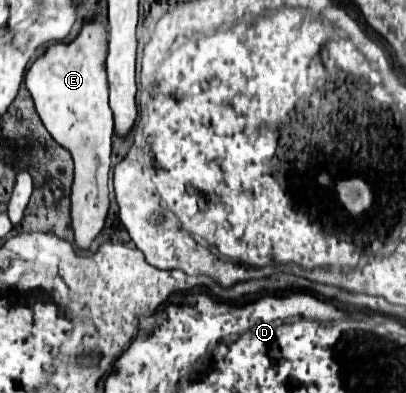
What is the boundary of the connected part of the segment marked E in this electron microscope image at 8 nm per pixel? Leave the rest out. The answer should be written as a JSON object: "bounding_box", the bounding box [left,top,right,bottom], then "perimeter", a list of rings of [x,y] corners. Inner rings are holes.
{"bounding_box":[25,16,113,250],"perimeter":[[[101,16],[89,18],[73,42],[51,44],[25,74],[25,86],[35,102],[35,110],[47,132],[67,148],[75,162],[75,180],[71,186],[71,228],[75,246],[89,250],[97,234],[105,226],[109,212],[109,170],[111,170],[111,138],[113,114],[107,102],[107,70],[109,24]]]}

